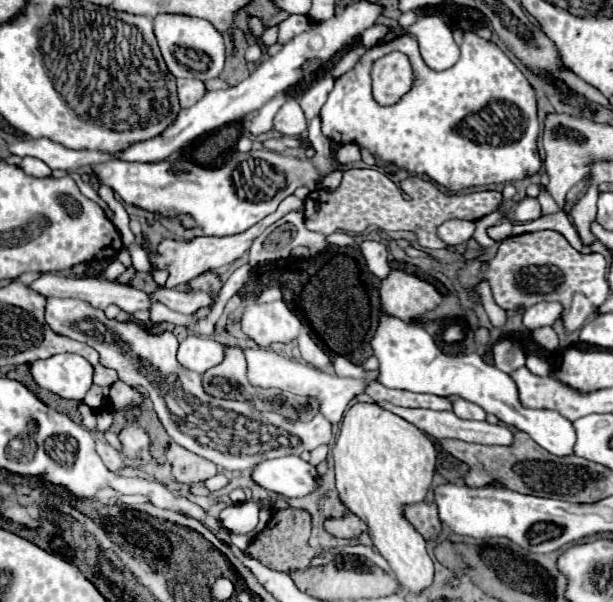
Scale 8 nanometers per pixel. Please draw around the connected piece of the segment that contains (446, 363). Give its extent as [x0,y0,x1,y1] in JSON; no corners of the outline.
[370,309,574,455]

